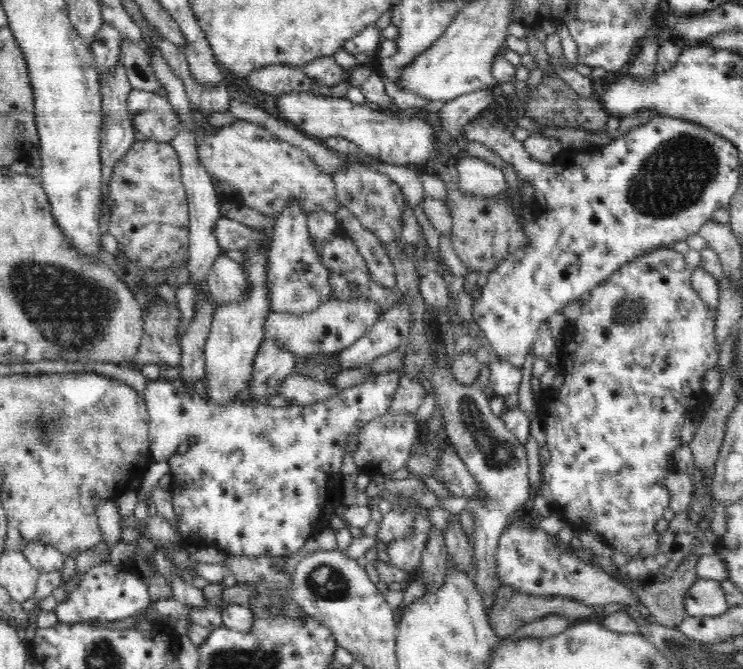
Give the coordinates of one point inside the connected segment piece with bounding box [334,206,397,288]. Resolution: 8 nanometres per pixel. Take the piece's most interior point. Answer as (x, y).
(379, 265)

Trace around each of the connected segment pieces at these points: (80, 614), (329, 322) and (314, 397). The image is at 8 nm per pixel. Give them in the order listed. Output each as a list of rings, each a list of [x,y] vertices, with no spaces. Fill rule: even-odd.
[[[101,562],[90,568],[72,593],[60,602],[54,609],[60,623],[76,624],[90,621],[122,620],[129,616],[137,615],[146,610],[151,603],[148,595],[148,584],[138,578],[136,574],[128,572],[114,572],[110,566]]]
[[[356,297],[346,300],[331,299],[321,304],[316,311],[304,314],[270,312],[263,324],[264,340],[275,340],[278,346],[301,359],[313,354],[338,353],[362,338],[378,318],[382,318],[379,310],[372,299]]]
[[[290,374],[280,382],[276,394],[284,396],[292,404],[308,406],[309,404],[325,401],[340,394],[340,389],[332,383],[321,383],[300,374]]]

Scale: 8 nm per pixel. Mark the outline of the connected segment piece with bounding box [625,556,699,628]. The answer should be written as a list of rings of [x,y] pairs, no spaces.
[[[688,556],[678,570],[666,581],[648,584],[625,584],[650,611],[650,620],[670,628],[678,628],[687,615],[684,599],[686,592],[699,578],[696,571],[697,556]]]

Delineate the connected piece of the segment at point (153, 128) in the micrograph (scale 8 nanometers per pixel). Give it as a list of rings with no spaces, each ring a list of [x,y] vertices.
[[[132,90],[128,109],[134,128],[148,140],[171,143],[180,132],[178,113],[159,92]]]

